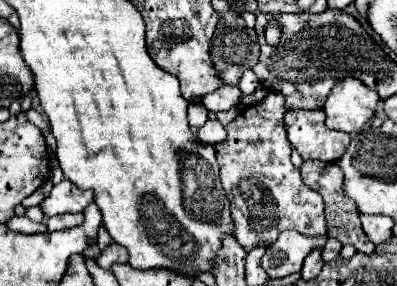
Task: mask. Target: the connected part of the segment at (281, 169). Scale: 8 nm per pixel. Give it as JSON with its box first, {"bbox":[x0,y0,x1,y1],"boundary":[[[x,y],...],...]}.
{"bbox":[215,92,327,252],"boundary":[[[269,92],[259,104],[241,110],[239,116],[225,126],[227,138],[221,144],[215,144],[217,162],[221,168],[221,184],[231,204],[231,216],[235,226],[233,236],[245,252],[251,252],[257,246],[271,246],[283,230],[297,230],[307,236],[327,234],[323,198],[319,196],[319,192],[303,184],[299,170],[291,162],[291,144],[287,140],[283,116],[285,116],[285,96],[279,92]]]}

